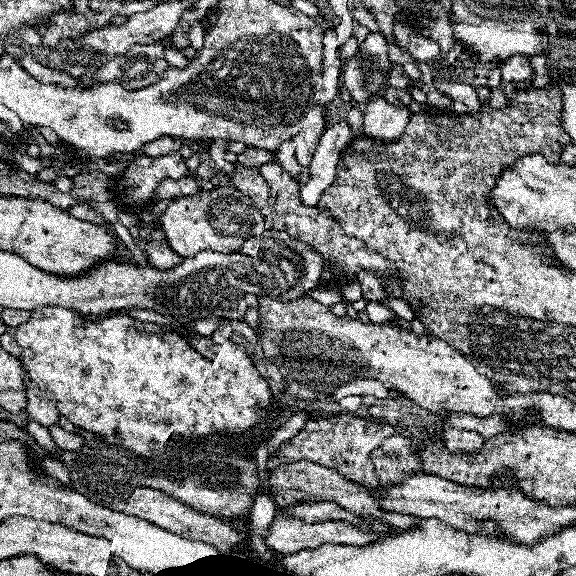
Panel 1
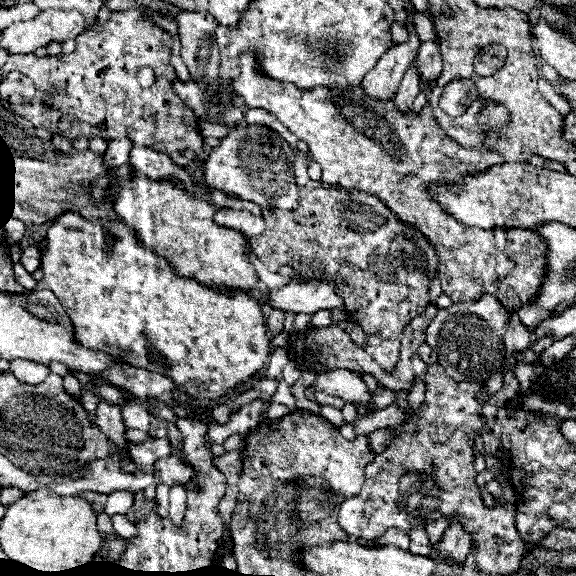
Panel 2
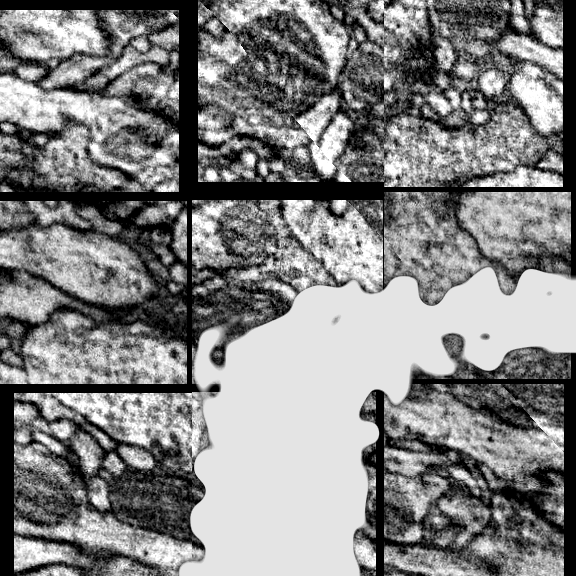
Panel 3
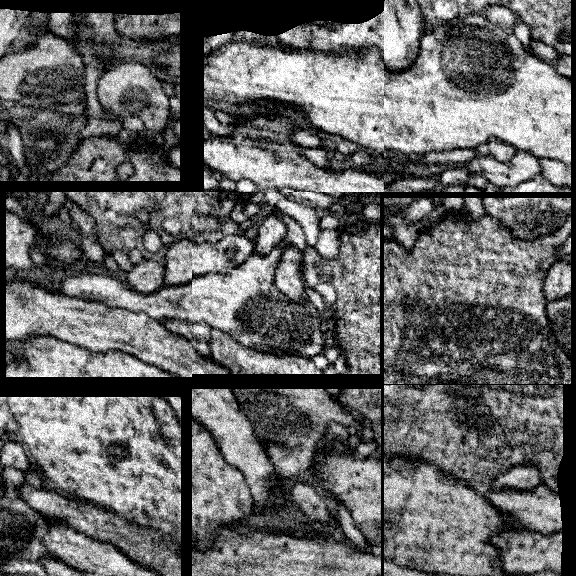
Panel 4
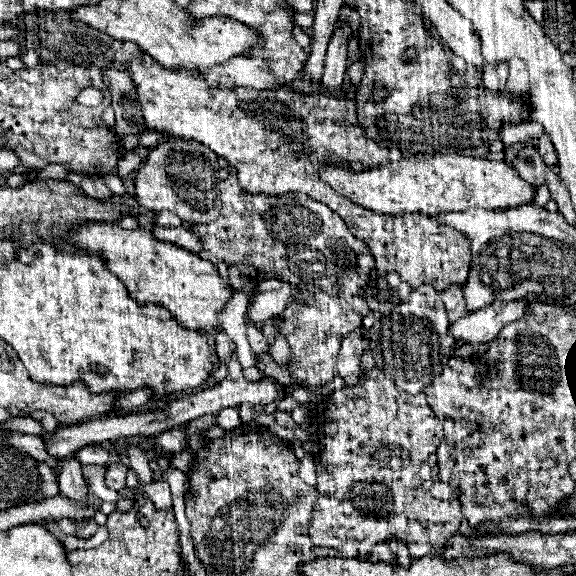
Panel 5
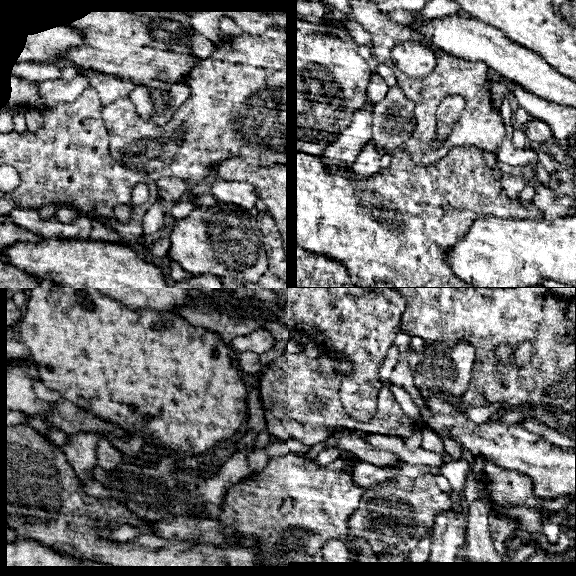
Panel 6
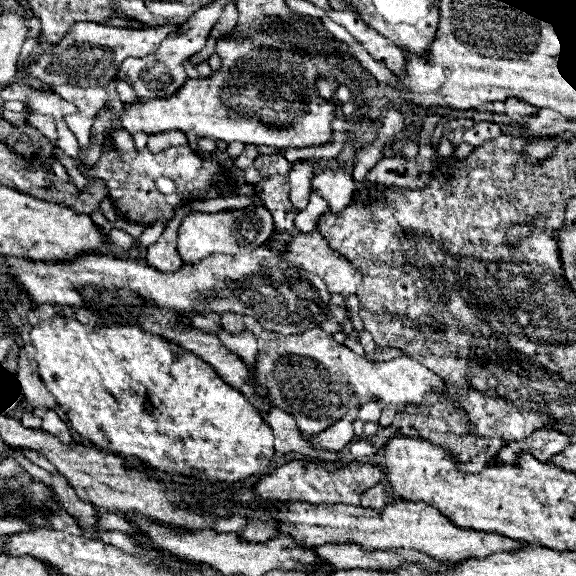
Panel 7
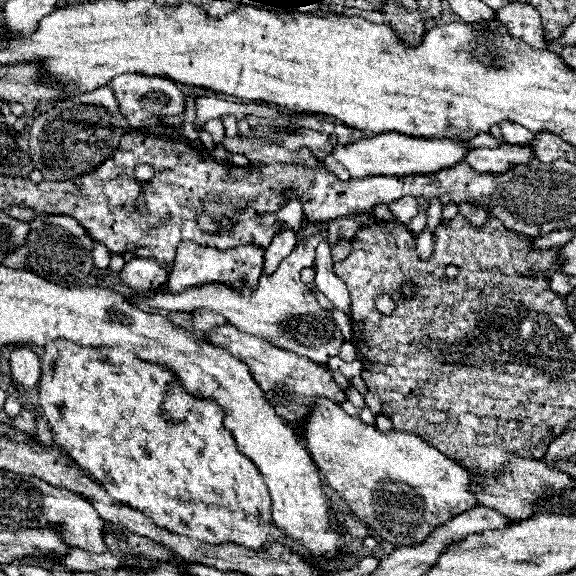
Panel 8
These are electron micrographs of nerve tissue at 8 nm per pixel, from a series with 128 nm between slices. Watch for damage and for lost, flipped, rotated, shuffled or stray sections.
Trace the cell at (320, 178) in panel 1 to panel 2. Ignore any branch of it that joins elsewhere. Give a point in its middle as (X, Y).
(410, 87)

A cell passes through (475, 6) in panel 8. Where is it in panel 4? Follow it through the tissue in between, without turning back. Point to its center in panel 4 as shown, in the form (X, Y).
(444, 9)

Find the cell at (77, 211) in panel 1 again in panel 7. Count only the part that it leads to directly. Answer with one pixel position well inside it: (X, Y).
(123, 239)

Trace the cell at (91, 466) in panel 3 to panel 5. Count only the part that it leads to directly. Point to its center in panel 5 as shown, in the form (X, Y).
(73, 485)

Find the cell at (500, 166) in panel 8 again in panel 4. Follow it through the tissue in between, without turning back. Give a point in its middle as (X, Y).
(525, 165)

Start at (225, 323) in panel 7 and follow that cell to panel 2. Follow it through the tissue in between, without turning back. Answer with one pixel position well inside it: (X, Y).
(275, 323)

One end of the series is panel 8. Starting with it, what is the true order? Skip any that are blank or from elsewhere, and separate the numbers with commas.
8, 4, 7, 1, 3, 6, 2, 5

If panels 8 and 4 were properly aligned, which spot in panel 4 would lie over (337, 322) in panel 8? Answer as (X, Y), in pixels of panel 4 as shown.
(324, 325)

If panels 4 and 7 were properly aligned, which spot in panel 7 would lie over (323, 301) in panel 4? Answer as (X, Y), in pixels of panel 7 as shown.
(345, 277)

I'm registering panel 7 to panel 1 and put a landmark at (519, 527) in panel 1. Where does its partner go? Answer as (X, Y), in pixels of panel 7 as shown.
(513, 561)

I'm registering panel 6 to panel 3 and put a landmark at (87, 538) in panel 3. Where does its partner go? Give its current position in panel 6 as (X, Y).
(64, 522)

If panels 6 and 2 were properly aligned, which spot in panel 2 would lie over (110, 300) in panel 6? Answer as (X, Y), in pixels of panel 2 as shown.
(136, 250)

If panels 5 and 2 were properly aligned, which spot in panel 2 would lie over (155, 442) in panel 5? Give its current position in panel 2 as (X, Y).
(205, 418)

